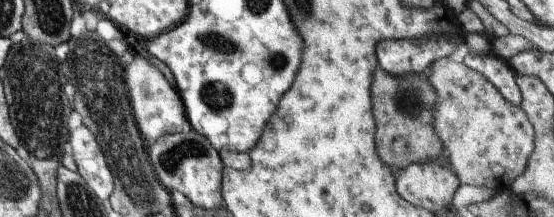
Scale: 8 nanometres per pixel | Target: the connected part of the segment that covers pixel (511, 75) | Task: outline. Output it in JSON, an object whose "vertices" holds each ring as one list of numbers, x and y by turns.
{"vertices":[[467,53,464,62,474,70,481,72,512,104,519,106,522,102,522,93,516,82,516,73,501,58,495,55,482,56]]}

